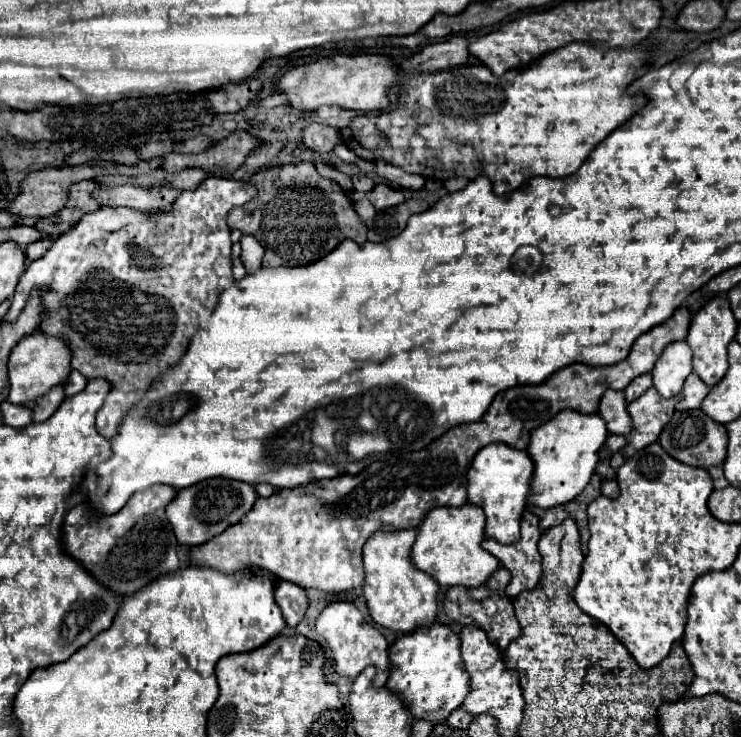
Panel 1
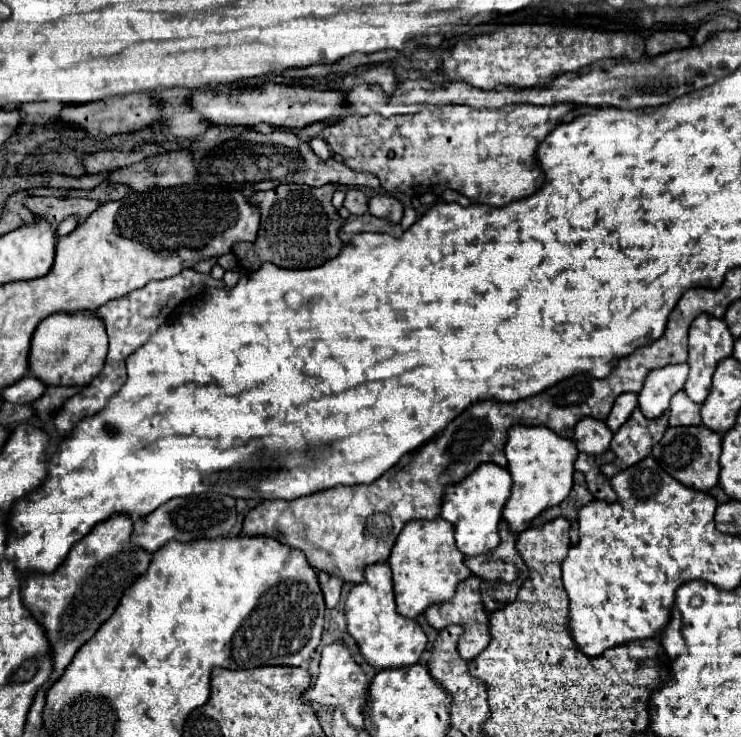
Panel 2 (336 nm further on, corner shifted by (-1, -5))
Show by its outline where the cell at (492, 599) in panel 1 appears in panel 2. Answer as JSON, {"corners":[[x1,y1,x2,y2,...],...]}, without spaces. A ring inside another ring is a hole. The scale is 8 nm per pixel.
{"corners":[[470,576,470,578,462,580,458,584,456,594,454,594,452,600,442,602,442,604,434,604,434,606,430,606,426,610,426,620,436,630,442,630,442,628,446,628,450,624,460,624,464,628,464,636,458,642,458,652,460,652,460,656,464,660,476,658,490,644,490,638,492,638,490,632,488,632,488,612,486,612,486,608,482,604,482,596,480,596,480,588,478,588,480,582,482,580,478,576]]}

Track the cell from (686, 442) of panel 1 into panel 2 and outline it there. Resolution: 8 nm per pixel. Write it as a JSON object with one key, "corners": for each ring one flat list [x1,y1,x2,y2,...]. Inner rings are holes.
{"corners":[[696,426,668,428,664,438,652,448,652,456,656,458,656,462,662,468,666,468,666,472,670,476,674,476,682,484,688,484,690,488,696,488,702,492,706,492,718,484,720,452,722,452,722,436,708,428,702,428,702,426,698,426,698,428]]}

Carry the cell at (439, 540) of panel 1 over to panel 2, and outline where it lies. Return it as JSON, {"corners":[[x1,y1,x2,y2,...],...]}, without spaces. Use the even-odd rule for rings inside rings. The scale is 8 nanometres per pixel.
{"corners":[[444,518,408,522,404,526,404,532,400,532,400,540,396,540,396,548,392,548,388,564,394,576,398,612,406,618,416,618,428,606,452,600,456,586,472,576,472,572,464,564,464,554,460,554,454,542,454,526]]}

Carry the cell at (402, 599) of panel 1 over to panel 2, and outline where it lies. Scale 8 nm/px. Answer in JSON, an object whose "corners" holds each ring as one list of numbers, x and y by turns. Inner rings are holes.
{"corners":[[386,560,380,564,372,564,368,570,364,570,364,582,352,586,346,598,344,612,348,620,348,632,356,638,364,660,378,670,416,664,426,650,428,638,420,624,412,618,402,616,396,610,392,572]]}

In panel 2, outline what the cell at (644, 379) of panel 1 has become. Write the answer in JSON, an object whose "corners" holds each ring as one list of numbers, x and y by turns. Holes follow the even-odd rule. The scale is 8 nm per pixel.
{"corners":[[632,392,620,394,614,402,614,408,610,412,610,416,606,418,606,424,612,432,616,432,616,428,620,428,620,424,624,424,624,420,634,412,634,408,638,406,638,396]]}

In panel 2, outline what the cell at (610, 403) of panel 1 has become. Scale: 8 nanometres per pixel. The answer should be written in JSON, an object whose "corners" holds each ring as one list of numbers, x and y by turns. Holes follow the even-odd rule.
{"corners":[[586,416,584,420,580,420,576,424,576,428,574,428,574,440,576,440,580,452,602,454,602,452,608,450,610,442,612,442,612,432,606,426,606,422]]}

